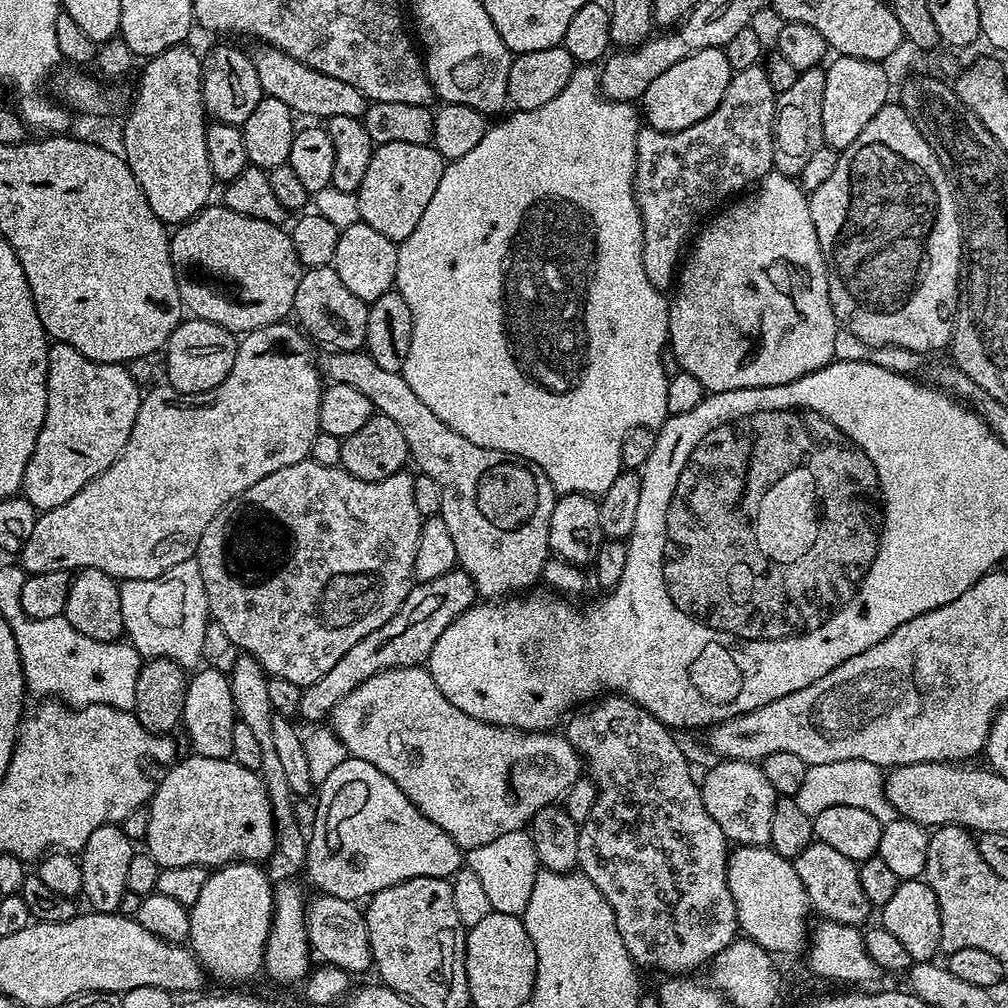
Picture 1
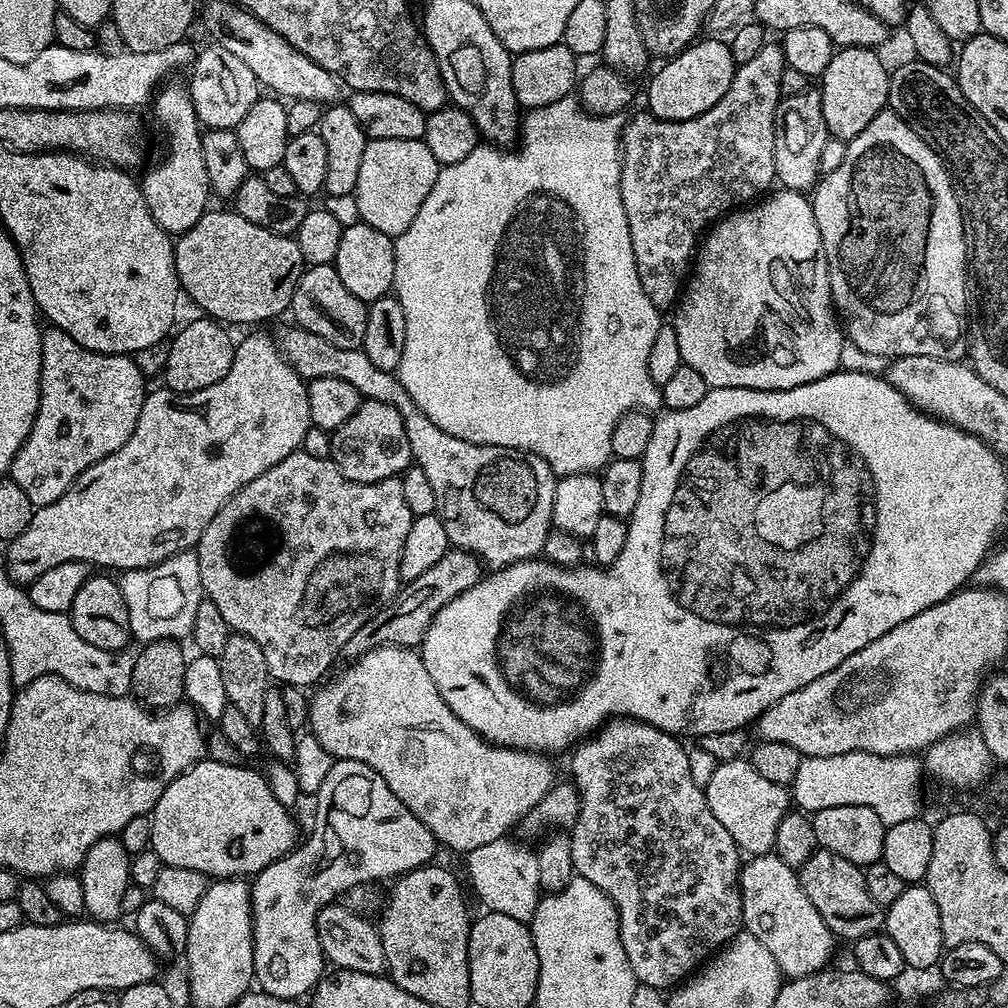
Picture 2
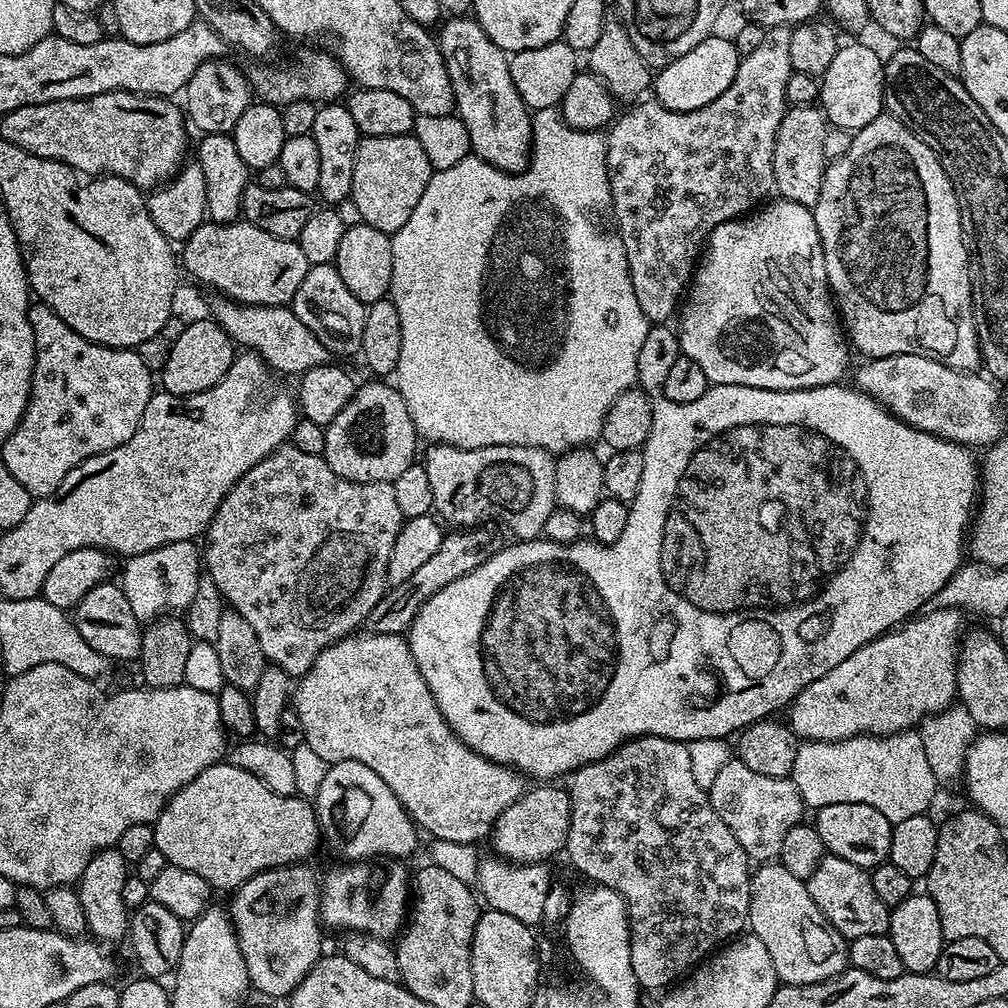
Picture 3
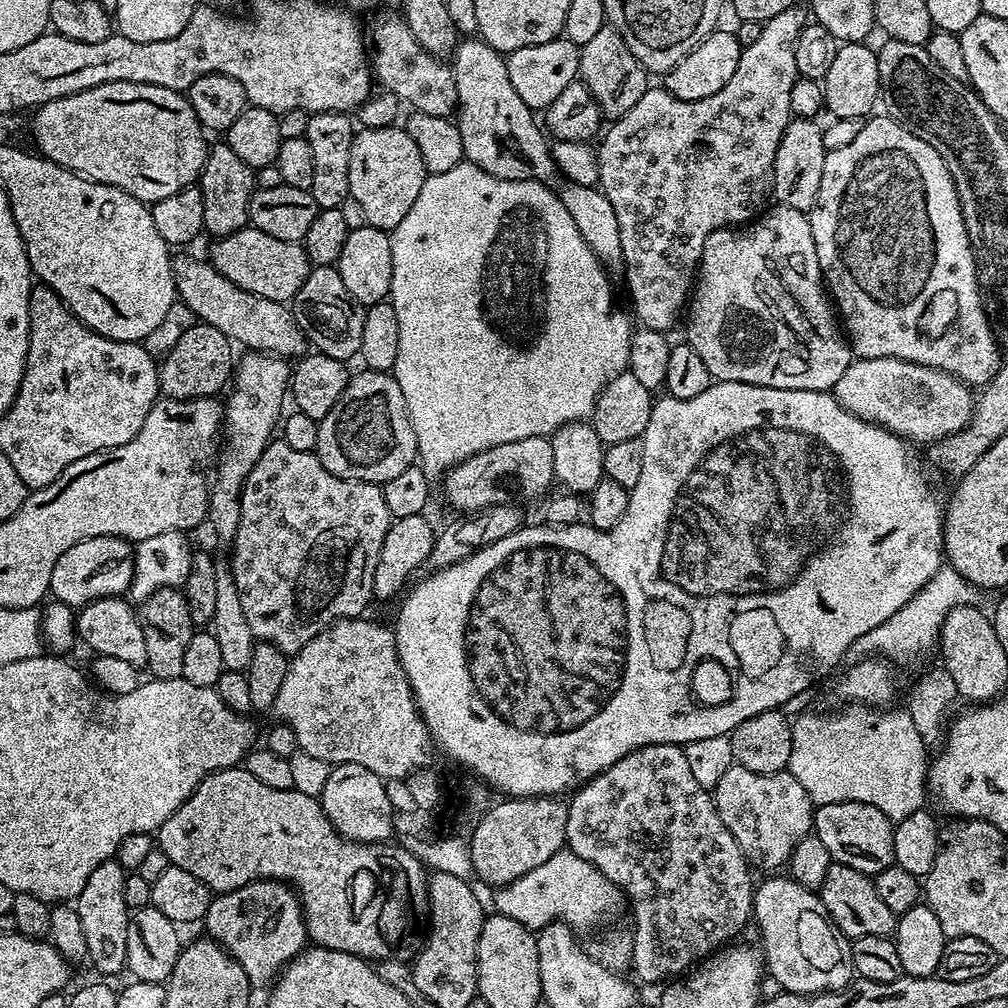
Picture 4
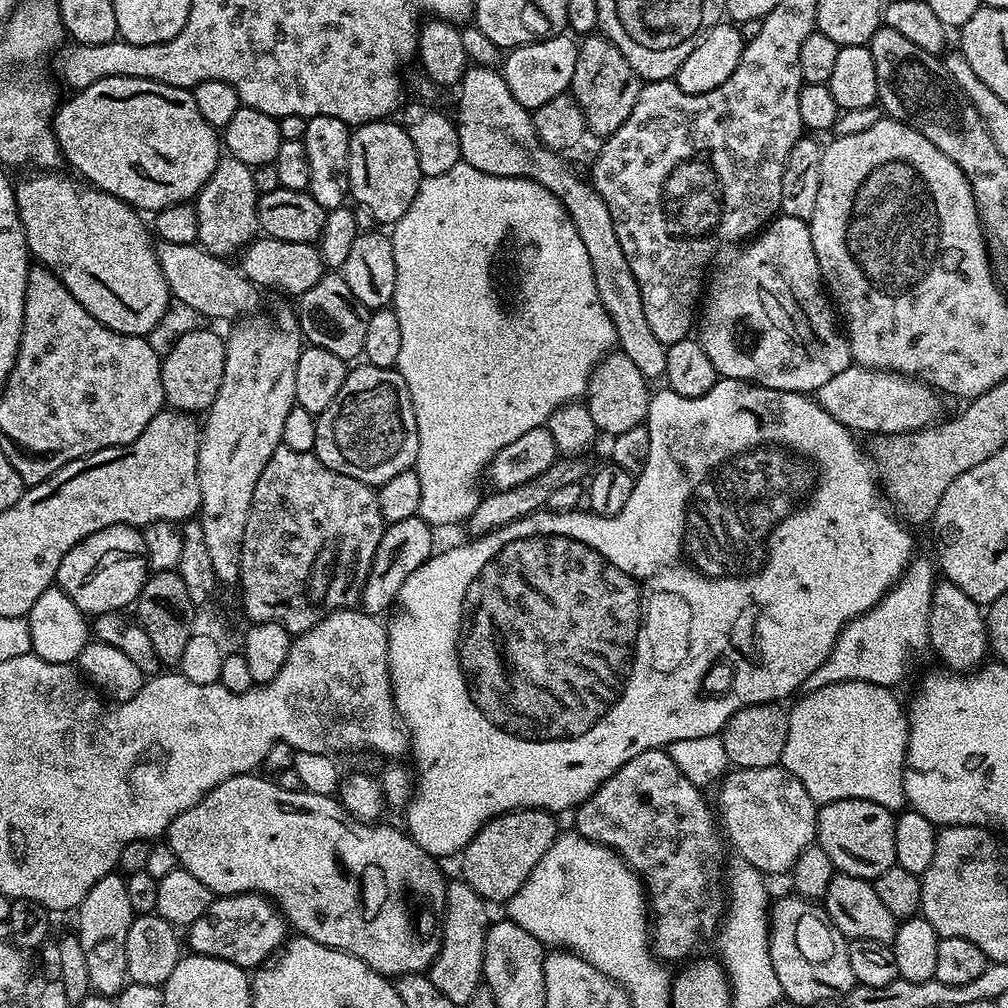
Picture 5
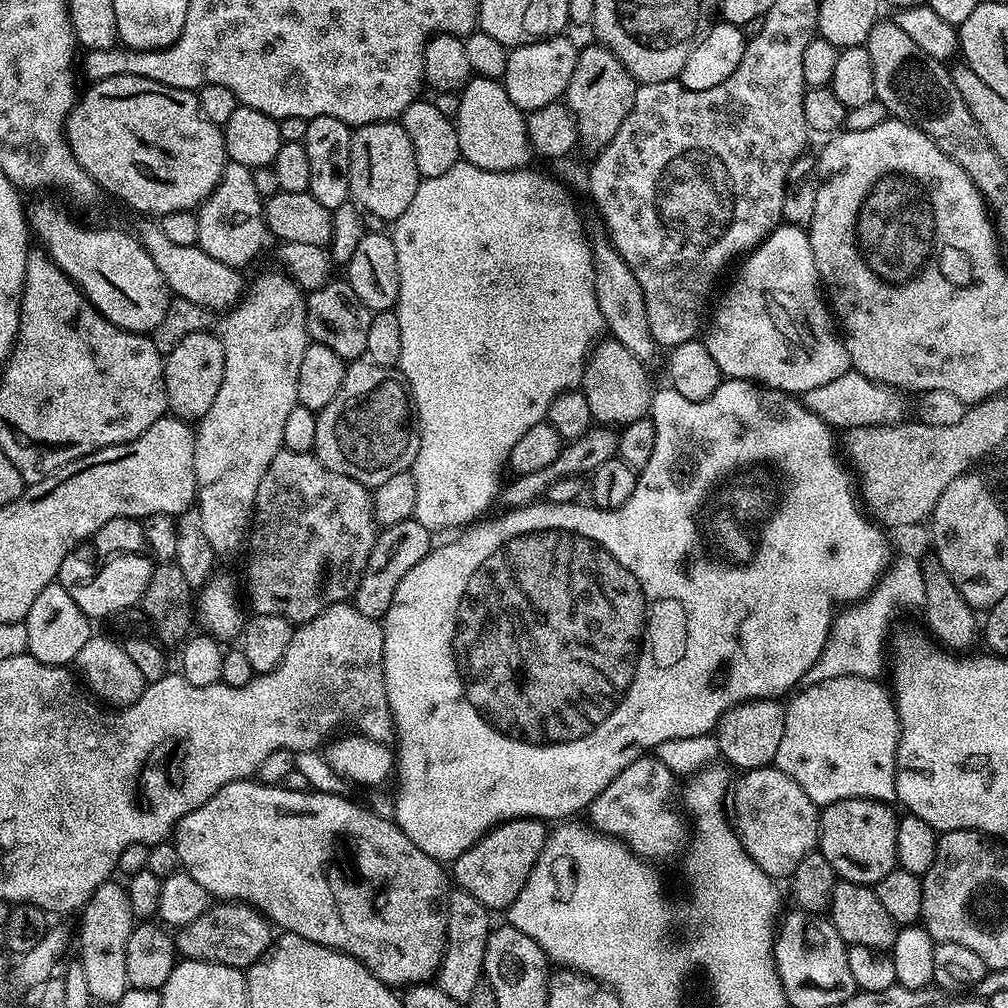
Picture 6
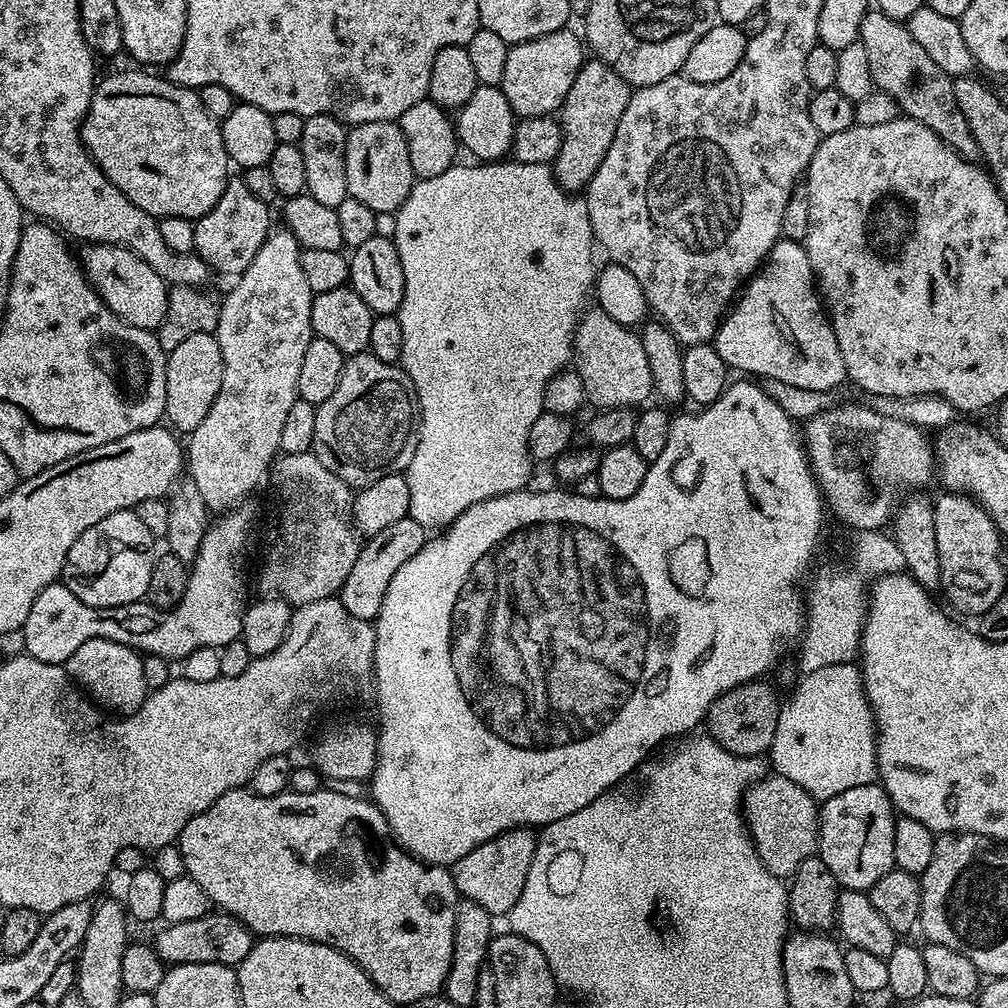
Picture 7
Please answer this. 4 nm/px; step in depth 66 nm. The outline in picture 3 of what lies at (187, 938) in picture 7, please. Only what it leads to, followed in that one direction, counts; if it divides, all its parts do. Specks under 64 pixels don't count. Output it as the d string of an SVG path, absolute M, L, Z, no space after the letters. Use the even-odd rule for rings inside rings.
M301 862L254 874L254 878L231 893L232 905L226 908L242 958L246 958L248 983L268 996L291 996L322 955L322 884L318 872L316 876L315 870L308 866Z

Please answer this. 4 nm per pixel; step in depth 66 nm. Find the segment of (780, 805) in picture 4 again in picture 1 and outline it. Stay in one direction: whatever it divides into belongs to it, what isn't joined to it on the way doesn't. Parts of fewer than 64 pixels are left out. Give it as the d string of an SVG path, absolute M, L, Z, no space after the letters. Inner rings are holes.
M721 759L716 763L720 764L707 769L705 780L700 785L702 802L710 818L722 826L722 834L726 834L733 845L767 845L777 795L774 786L770 786L766 779L763 767L751 760Z

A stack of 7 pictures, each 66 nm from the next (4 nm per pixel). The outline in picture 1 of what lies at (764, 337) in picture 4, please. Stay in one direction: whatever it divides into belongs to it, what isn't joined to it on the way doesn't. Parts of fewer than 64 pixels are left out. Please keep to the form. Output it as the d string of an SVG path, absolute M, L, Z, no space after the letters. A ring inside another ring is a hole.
M775 170L770 171L747 194L741 195L739 198L733 199L727 206L721 207L699 229L700 237L698 237L698 232L695 239L691 241L690 251L679 269L674 281L675 288L670 296L668 348L671 359L672 356L676 359L675 367L686 374L694 374L694 378L698 378L698 382L702 382L705 393L729 392L743 388L769 388L779 384L789 384L832 363L834 338L838 331L838 325L828 293L828 264L824 260L822 246L818 242L818 230L814 230L814 218L810 214L808 205L809 199L809 193L805 192L793 177Z

